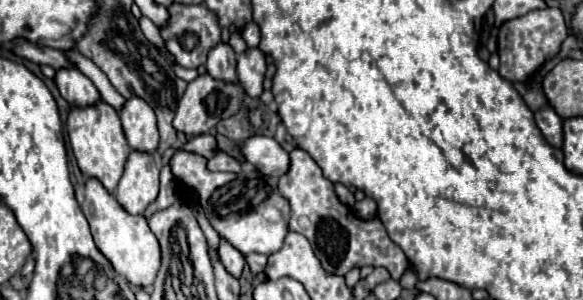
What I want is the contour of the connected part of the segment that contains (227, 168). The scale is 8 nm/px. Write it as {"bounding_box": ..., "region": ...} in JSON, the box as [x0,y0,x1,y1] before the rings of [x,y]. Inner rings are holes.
{"bounding_box":[207,152,241,172],"region":[[[217,152],[211,160],[207,160],[207,168],[209,170],[221,170],[221,172],[239,172],[241,170],[241,164],[227,156],[225,152]]]}

